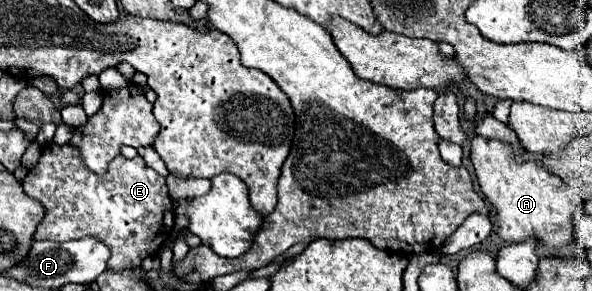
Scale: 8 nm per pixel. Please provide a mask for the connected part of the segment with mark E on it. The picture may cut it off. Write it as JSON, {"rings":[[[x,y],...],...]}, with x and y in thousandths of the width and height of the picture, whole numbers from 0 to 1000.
{"rings":[[[90,491],[73,512],[63,574],[39,615],[39,656],[76,711],[76,746],[56,808],[59,828],[160,814],[188,856],[184,931],[235,924],[242,890],[275,842],[296,773],[279,608],[258,588],[235,533],[228,546],[201,533],[184,560],[177,601],[160,601],[140,567],[123,498],[100,505]]]}

